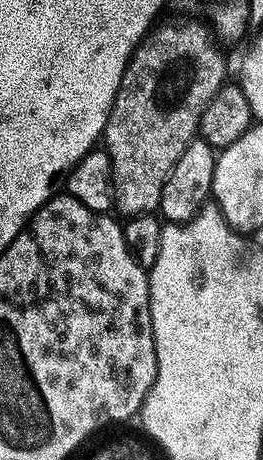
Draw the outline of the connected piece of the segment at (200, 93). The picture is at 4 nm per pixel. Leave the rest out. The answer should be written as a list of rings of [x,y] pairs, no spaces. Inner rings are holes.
[[[195,19],[184,21],[187,21],[184,25],[160,24],[136,49],[127,67],[127,74],[123,77],[115,105],[111,108],[111,117],[107,120],[105,151],[111,160],[113,205],[127,219],[159,213],[161,195],[165,195],[165,183],[169,183],[173,167],[181,163],[181,155],[185,155],[185,151],[189,151],[191,144],[196,141],[199,118],[205,115],[217,91],[221,91],[229,81],[227,57],[218,49],[220,46],[212,30]]]

